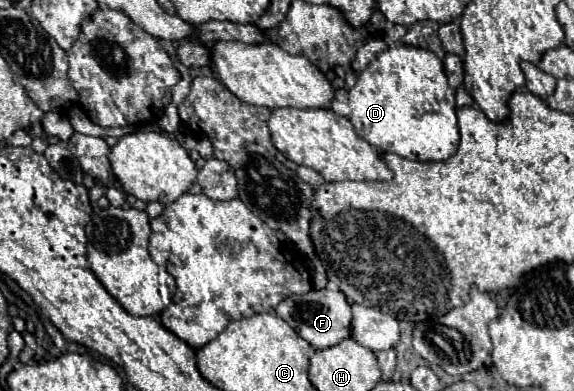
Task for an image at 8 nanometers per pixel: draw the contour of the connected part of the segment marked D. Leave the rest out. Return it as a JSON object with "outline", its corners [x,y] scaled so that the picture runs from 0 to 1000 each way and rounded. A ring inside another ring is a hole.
{"outline":[[[690,113],[662,133],[645,169],[627,184],[617,225],[606,235],[606,271],[613,281],[610,312],[617,317],[620,343],[662,389],[683,389],[728,414],[770,414],[798,384],[801,343],[794,317],[791,230],[777,205],[770,153],[742,123]]]}

